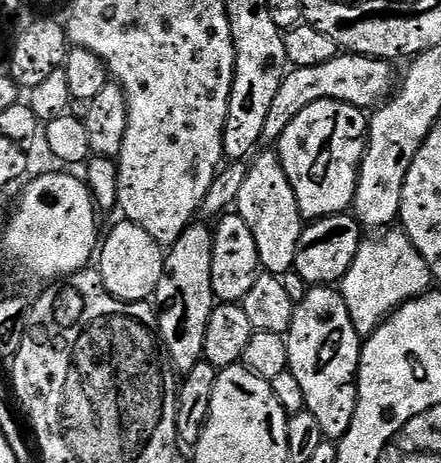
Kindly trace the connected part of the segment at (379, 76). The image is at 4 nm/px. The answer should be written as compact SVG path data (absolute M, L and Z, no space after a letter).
M346 51L329 59L329 63L321 63L317 67L292 68L284 76L281 87L276 97L273 98L272 105L269 106L269 115L265 118L263 141L278 142L280 135L285 131L285 127L289 127L291 120L301 115L305 107L318 101L340 101L364 111L374 110L393 92L397 73L395 77L391 69L394 69L392 62L382 61L379 57L361 57Z

